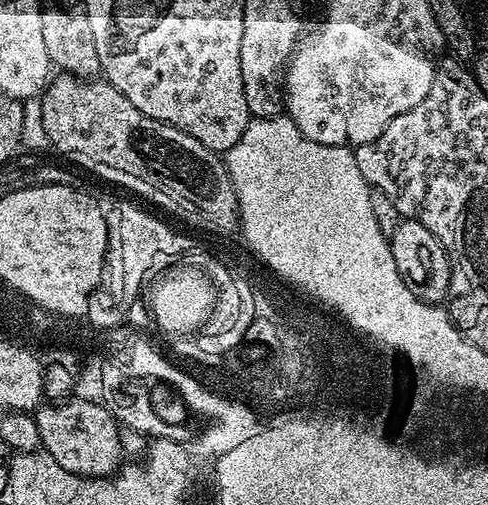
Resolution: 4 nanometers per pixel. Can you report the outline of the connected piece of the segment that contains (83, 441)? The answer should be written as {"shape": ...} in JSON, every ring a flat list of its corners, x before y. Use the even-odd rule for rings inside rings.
{"shape":[[76,396,71,400,41,405,34,414,46,453,54,456,66,472,81,474,84,478,107,478,115,475,122,465,119,425,111,411,96,402]]}

